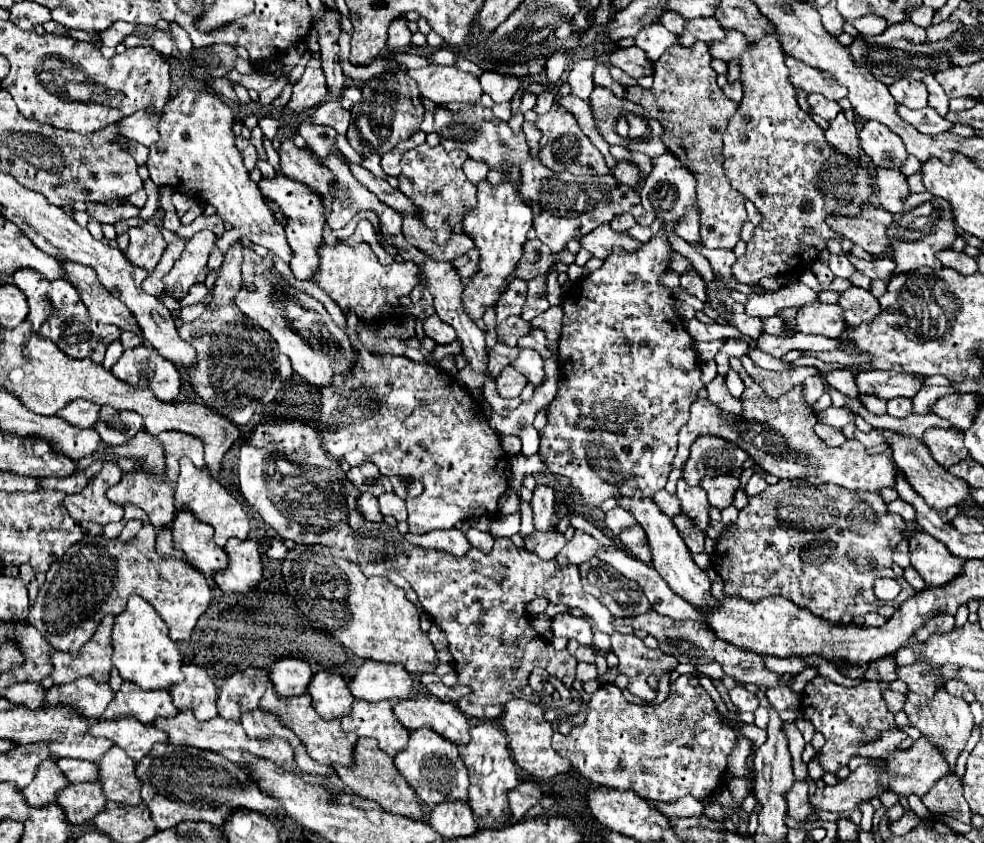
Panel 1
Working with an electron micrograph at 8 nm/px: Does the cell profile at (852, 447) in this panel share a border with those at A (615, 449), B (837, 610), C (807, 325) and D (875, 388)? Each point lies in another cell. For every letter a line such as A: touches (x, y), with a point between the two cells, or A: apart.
A: touches (678, 433)
B: touches (829, 483)
C: apart
D: apart

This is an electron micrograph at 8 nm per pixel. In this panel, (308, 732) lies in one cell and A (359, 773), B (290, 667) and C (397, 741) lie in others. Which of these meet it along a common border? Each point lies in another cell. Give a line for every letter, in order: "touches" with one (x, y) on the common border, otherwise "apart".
A: touches (351, 756)
B: touches (284, 696)
C: touches (347, 731)

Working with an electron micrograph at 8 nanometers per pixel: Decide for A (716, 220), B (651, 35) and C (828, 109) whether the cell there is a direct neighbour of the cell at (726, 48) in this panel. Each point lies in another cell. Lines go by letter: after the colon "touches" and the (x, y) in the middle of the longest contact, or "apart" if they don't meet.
A: touches (709, 52)
B: apart
C: apart

